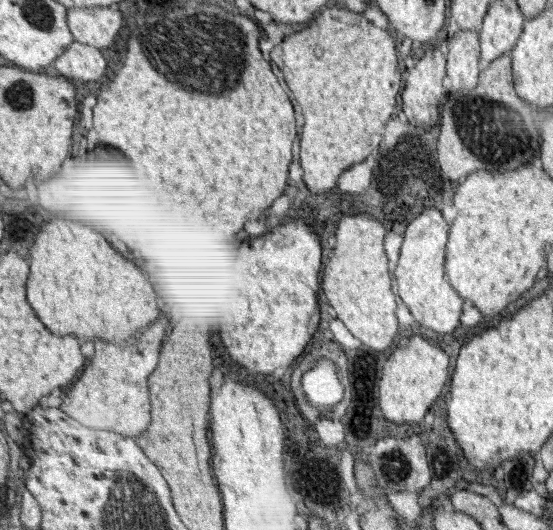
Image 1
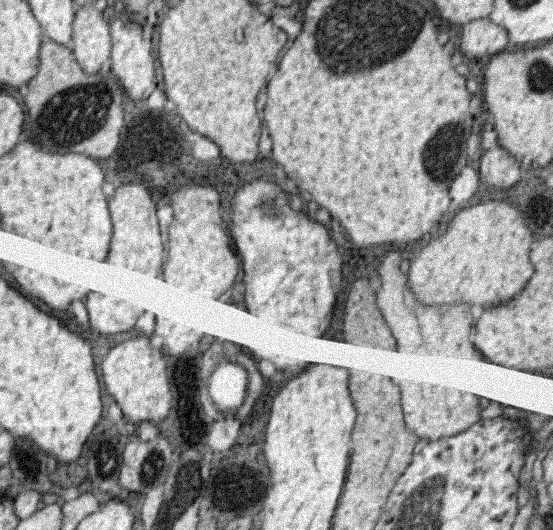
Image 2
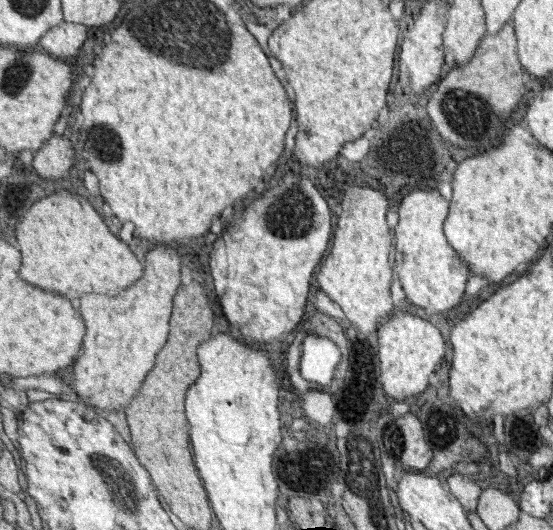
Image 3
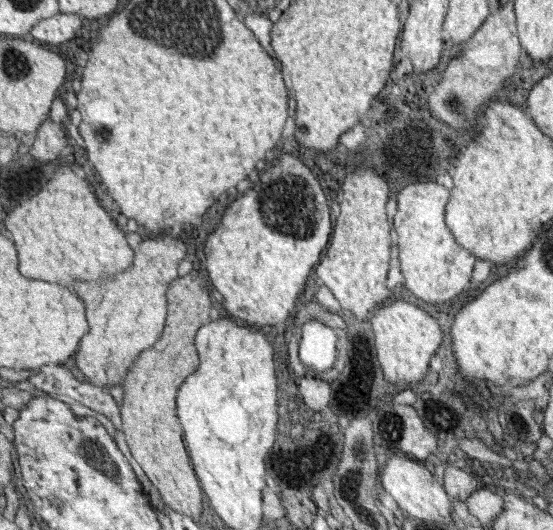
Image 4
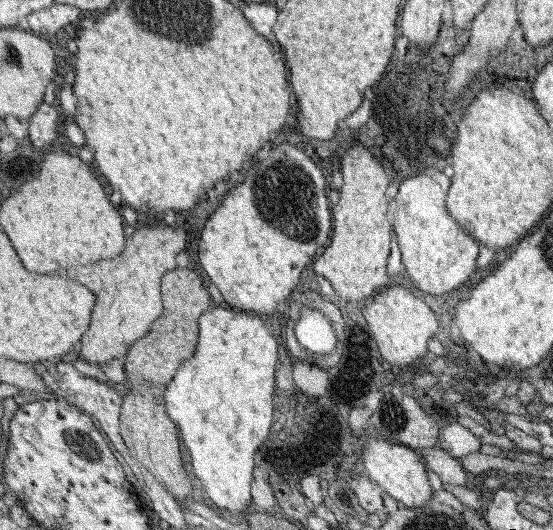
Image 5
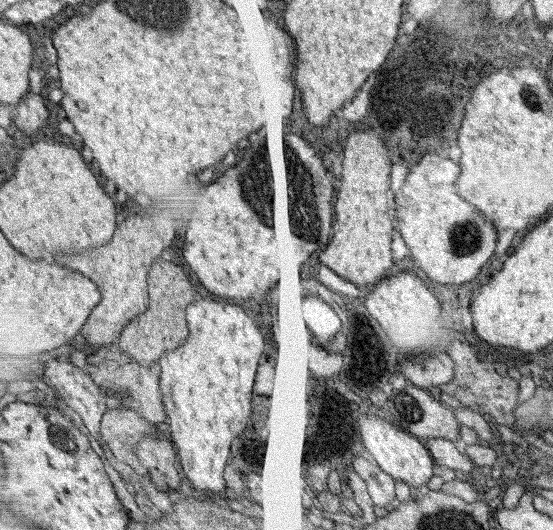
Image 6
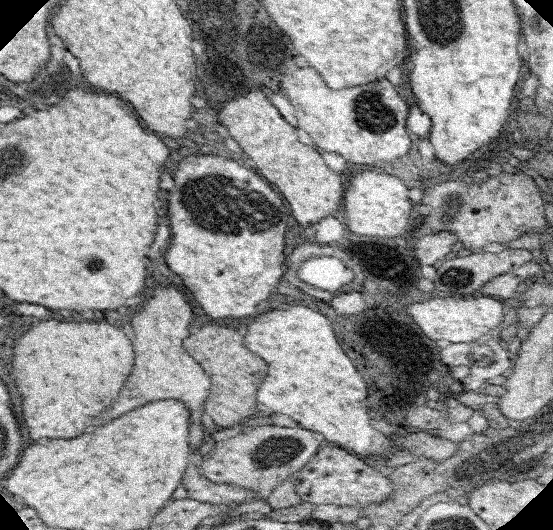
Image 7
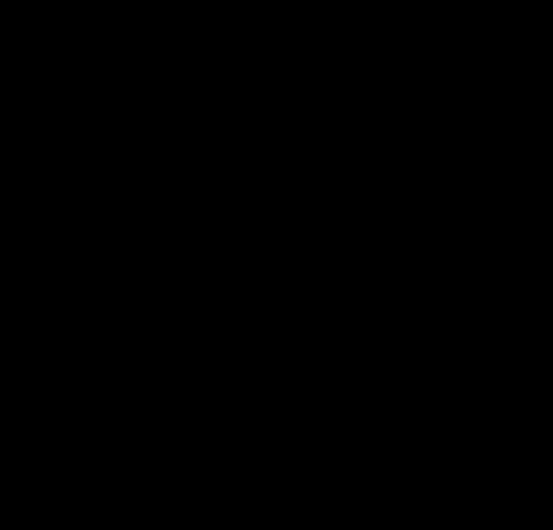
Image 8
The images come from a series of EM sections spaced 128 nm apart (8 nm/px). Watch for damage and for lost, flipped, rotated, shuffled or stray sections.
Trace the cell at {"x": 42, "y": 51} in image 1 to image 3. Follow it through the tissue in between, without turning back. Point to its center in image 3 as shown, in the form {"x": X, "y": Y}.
{"x": 15, "y": 1}

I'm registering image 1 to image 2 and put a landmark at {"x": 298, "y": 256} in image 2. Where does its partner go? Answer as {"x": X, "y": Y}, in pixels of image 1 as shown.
{"x": 258, "y": 269}

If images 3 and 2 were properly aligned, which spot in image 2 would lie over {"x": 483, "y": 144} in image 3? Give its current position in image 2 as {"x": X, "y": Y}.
{"x": 72, "y": 136}

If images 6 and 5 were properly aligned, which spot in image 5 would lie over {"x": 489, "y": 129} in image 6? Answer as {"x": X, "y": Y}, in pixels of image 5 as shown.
{"x": 477, "y": 130}

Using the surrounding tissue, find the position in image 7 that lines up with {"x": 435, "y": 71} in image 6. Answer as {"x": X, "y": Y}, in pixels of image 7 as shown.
{"x": 241, "y": 22}

